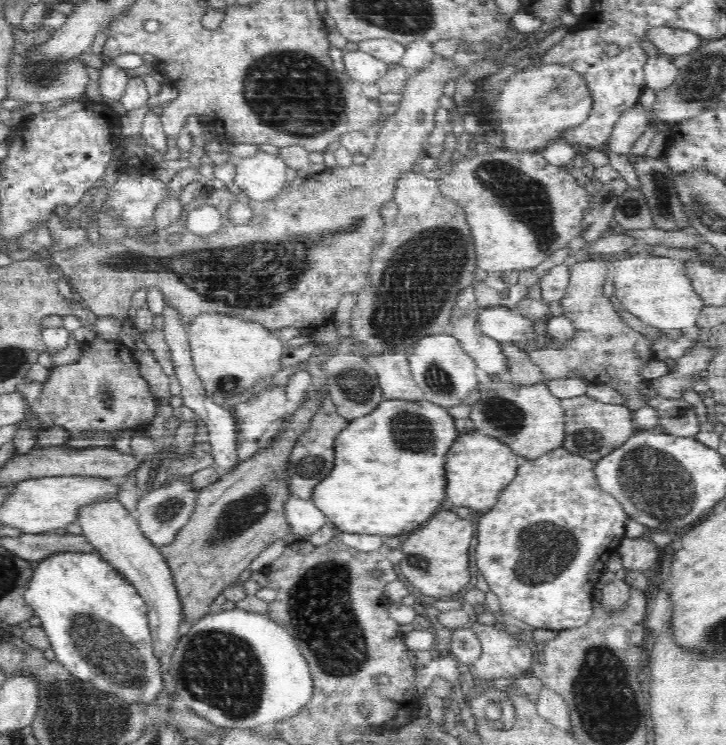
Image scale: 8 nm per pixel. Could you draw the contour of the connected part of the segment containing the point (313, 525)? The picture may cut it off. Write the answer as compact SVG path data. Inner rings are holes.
M296 495L286 500L286 519L290 523L290 534L301 538L314 534L324 524L328 524L326 515L314 504L310 498L304 500Z

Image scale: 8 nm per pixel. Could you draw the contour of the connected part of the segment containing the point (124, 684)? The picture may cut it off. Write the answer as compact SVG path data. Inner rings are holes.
M56 551L55 554L46 555L42 558L40 566L34 570L34 574L31 575L30 582L25 590L25 601L34 610L35 616L38 616L42 623L41 628L46 632L46 637L50 642L51 649L56 655L55 661L60 662L65 666L66 670L70 674L74 675L76 679L86 678L86 682L92 682L94 687L100 691L110 693L114 695L118 700L138 702L154 705L156 698L159 697L163 690L163 670L160 666L160 662L156 659L152 649L151 631L149 630L149 623L147 620L147 605L145 600L138 594L137 587L130 583L128 579L121 574L108 561L102 557L100 551Z

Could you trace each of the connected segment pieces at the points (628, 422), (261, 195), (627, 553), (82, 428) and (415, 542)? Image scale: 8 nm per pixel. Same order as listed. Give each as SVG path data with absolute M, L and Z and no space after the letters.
M584 394L574 398L562 399L561 407L565 419L563 446L574 451L574 453L584 455L593 463L598 462L614 447L622 446L636 430L631 410L624 405L604 403L600 399L590 398Z
M260 151L250 158L237 158L235 168L234 184L254 201L272 200L286 186L287 165L280 156Z
M624 537L616 550L622 559L622 566L626 572L650 572L654 570L656 562L660 560L660 552L656 552L656 544L643 537L630 539Z
M95 337L82 345L82 356L76 362L53 367L27 426L39 431L62 426L70 436L146 428L154 420L157 406L168 405L170 399L155 398L138 369L133 352L121 342Z
M436 512L422 528L402 539L400 549L404 559L399 564L401 571L418 592L434 598L449 598L458 594L470 582L468 550L474 538L474 526L470 520L462 520L456 512Z

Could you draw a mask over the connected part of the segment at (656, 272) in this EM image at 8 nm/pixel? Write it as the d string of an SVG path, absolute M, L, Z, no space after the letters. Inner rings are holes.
M636 253L614 260L610 275L614 282L614 294L630 314L640 318L644 324L660 330L681 331L694 326L705 307L701 295L693 289L687 278L684 262L678 259Z

